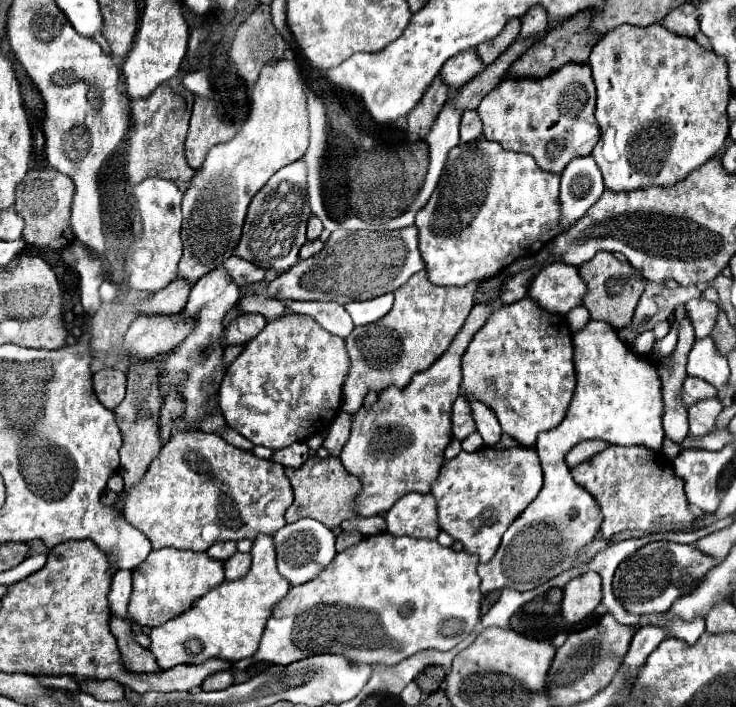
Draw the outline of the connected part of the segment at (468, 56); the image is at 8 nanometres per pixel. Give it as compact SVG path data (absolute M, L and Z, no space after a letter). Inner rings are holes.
M467 49L461 51L457 55L453 55L441 69L441 79L445 79L445 83L451 89L459 89L465 83L469 83L473 77L477 77L481 71L485 69L481 57L477 55L477 49Z

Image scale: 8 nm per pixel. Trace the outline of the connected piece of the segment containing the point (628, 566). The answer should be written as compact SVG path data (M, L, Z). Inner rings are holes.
M653 541L639 551L635 551L629 559L621 563L617 575L613 579L613 589L617 599L625 605L629 613L649 615L649 613L665 613L683 595L689 595L697 589L701 579L717 565L711 555L705 555L695 545L679 545L669 541Z

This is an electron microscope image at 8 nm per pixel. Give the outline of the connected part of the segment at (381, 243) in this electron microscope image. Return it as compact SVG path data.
M405 227L395 231L333 231L325 247L309 257L301 259L297 267L281 273L269 283L269 293L275 299L299 299L299 301L335 301L347 305L351 301L375 299L379 295L399 289L411 275L425 269L417 247L417 227Z

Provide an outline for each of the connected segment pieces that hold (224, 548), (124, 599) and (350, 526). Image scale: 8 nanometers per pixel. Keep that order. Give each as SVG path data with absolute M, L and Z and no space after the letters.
M223 541L223 543L213 543L213 547L209 547L209 557L225 561L229 559L233 553L237 551L237 543L235 541Z
M117 571L113 575L113 585L109 591L109 603L111 603L111 611L117 617L129 619L129 597L131 597L131 571Z
M357 515L357 517L349 519L349 521L345 521L341 525L341 529L343 531L359 531L361 535L367 537L367 535L385 531L385 519L381 515L377 515L377 517L361 517L361 515Z

